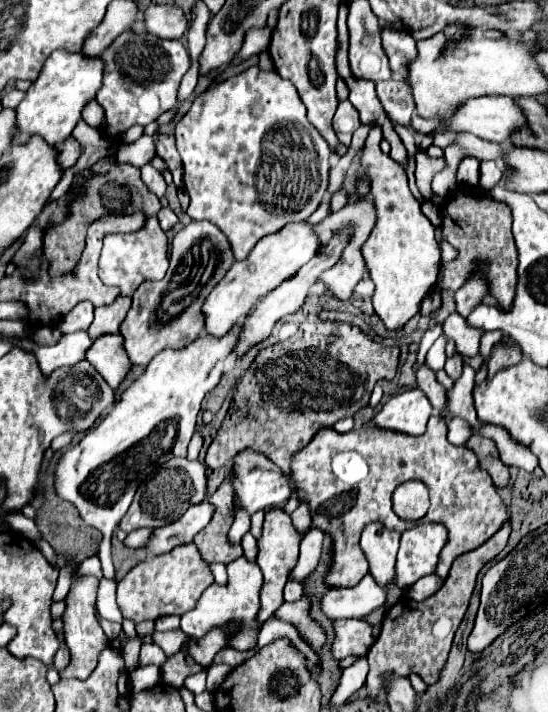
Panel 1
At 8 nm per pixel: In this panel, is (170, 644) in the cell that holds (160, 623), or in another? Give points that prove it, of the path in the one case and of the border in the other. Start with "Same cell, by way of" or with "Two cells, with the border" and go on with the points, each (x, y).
Two cells, with the border (156, 631), (168, 632), (176, 631), (181, 628)

